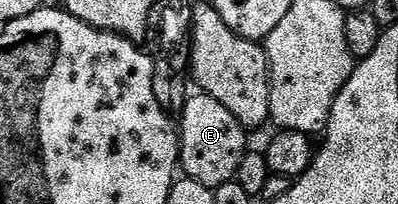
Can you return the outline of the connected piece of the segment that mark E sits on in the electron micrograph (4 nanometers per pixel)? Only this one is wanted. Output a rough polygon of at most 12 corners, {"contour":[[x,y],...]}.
{"contour":[[196,94],[181,108],[179,168],[216,186],[234,179],[246,129]]}

